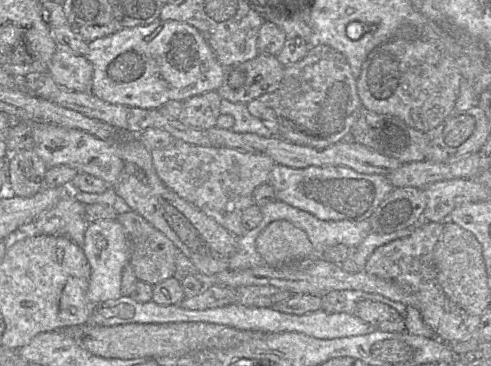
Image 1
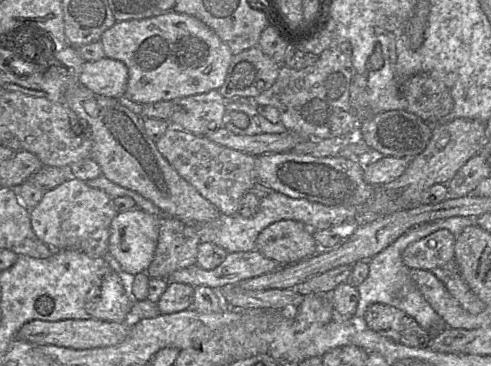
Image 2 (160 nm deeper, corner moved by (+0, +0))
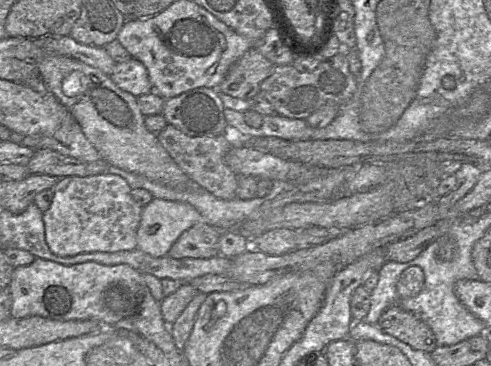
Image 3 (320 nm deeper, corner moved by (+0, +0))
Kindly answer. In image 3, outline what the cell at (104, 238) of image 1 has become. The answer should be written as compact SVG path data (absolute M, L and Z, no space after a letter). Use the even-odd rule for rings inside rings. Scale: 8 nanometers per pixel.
M154 198L142 208L137 249L163 257L180 235L198 222L202 222L201 215L191 204Z

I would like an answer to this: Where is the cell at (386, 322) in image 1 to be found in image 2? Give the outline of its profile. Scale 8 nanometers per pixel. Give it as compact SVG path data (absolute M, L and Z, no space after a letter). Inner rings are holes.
M381 303L370 305L362 324L382 336L408 347L429 347L432 337L412 317L393 306Z

